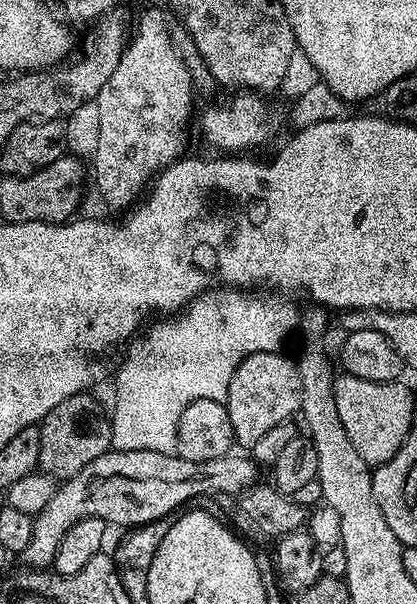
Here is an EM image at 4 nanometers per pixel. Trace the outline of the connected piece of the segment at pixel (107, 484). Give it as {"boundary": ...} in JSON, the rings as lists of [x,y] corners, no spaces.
{"boundary":[[[111,448],[96,456],[92,464],[80,468],[76,476],[65,479],[55,489],[52,500],[39,514],[33,515],[32,540],[28,540],[28,548],[24,548],[20,555],[21,561],[26,561],[23,563],[27,567],[36,570],[53,567],[56,548],[64,532],[85,518],[99,518],[111,527],[146,525],[185,507],[189,498],[201,499],[203,496],[218,496],[218,493],[241,495],[259,481],[258,473],[260,470],[253,457],[246,455],[245,458],[237,452],[225,454],[216,460],[193,462],[178,457],[177,453]]]}

